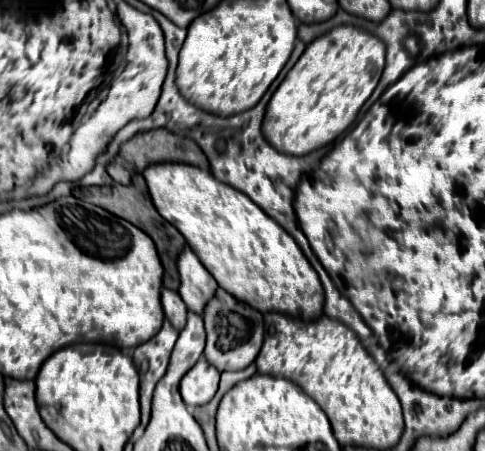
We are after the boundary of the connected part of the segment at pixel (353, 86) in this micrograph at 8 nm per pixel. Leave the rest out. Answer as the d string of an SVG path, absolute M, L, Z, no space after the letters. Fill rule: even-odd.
M342 24L312 40L272 94L262 124L264 138L284 154L304 156L336 140L374 92L386 62L386 48L370 32Z

